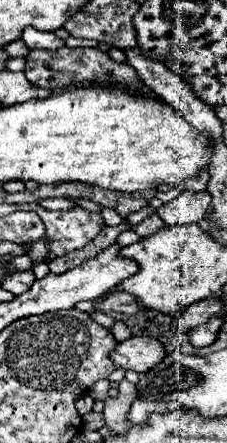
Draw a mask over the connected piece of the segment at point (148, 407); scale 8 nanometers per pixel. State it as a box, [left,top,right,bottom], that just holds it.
[130,399,180,423]

